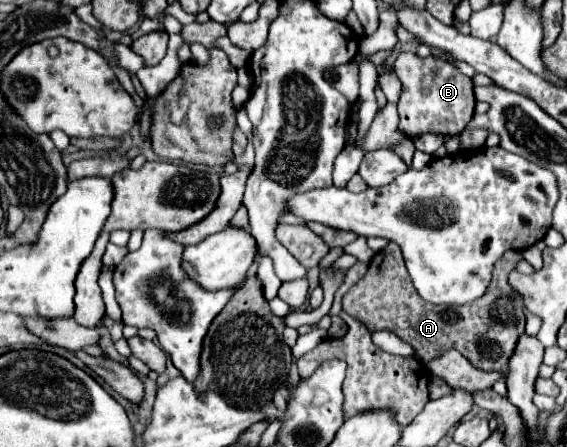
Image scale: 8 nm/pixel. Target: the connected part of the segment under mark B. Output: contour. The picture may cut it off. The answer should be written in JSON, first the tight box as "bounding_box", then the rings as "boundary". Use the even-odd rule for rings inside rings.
{"bounding_box":[393,52,475,138],"boundary":[[[401,52],[393,64],[395,74],[403,84],[403,92],[399,98],[399,128],[415,138],[423,132],[437,132],[443,136],[461,134],[465,124],[473,118],[475,96],[473,82],[463,76],[457,68],[439,58],[419,58],[413,52]]]}

